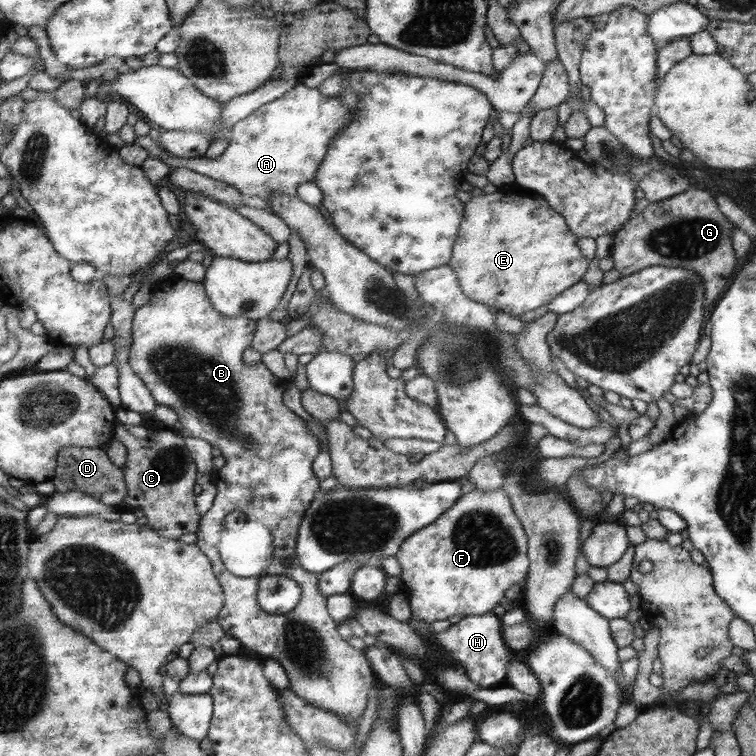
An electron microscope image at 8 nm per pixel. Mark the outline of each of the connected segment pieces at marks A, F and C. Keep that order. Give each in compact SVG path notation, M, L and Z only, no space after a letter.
M301 83L297 84L291 91L285 92L283 96L262 105L247 118L237 122L229 130L227 147L223 150L221 157L217 159L206 159L204 156L199 158L177 158L162 151L162 149L149 136L136 136L133 143L143 147L147 151L148 157L159 158L168 168L183 168L197 174L220 180L226 185L237 189L239 193L247 196L259 196L267 199L273 195L295 195L296 186L302 182L313 180L317 174L318 166L326 156L327 146L330 138L335 137L343 126L353 120L353 113L343 107L343 103L335 97L323 97L321 92L313 88L306 88Z
M501 488L488 493L473 489L463 494L430 525L422 526L411 536L405 537L394 557L401 567L399 585L409 601L411 618L427 624L446 620L449 616L467 617L492 613L510 586L524 587L530 562L526 554L526 533L513 511L509 496Z
M119 423L115 429L115 438L127 452L125 462L120 468L124 487L126 490L123 504L139 510L139 515L144 515L147 526L163 538L177 539L182 534L197 532L199 514L195 510L195 496L193 496L193 484L197 469L191 455L183 444L181 436L175 436L173 432L152 429L144 442L133 439L132 436Z

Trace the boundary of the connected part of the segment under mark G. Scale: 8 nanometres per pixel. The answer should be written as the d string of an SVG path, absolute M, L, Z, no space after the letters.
M689 186L669 198L649 203L641 213L621 226L612 238L609 255L620 276L629 276L648 266L684 268L694 272L705 290L703 310L709 308L723 292L727 276L735 270L731 248L733 224L717 210L713 198L703 188Z

